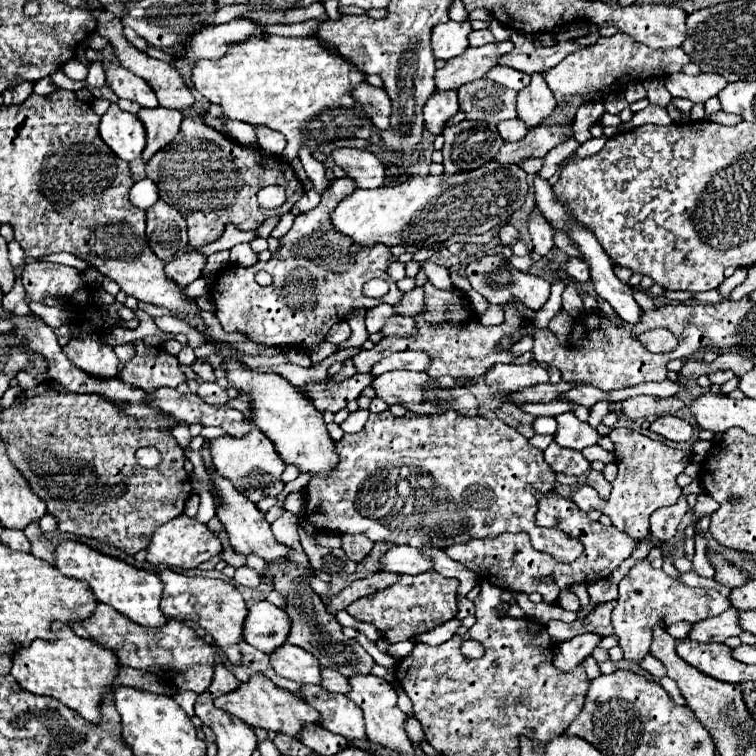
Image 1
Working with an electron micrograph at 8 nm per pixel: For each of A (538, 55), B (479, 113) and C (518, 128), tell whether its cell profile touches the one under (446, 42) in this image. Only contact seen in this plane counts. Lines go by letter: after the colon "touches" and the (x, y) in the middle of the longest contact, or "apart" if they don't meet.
A: apart
B: apart
C: apart

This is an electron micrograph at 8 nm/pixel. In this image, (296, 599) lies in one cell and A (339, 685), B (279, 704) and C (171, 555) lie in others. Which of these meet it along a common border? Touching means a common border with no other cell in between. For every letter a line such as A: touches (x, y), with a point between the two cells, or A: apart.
A: touches (335, 670)
B: apart
C: apart

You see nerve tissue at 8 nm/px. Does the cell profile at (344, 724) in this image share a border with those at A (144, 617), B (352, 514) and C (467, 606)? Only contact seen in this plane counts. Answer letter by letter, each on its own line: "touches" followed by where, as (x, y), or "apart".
A: apart
B: apart
C: apart

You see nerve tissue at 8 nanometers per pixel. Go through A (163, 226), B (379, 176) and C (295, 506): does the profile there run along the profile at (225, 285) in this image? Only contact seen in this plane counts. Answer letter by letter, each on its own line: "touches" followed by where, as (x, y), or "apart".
A: apart
B: touches (353, 180)
C: apart

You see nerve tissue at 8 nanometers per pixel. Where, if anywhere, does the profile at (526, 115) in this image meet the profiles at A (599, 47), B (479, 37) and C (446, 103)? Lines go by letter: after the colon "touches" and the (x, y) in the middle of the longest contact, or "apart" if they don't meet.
A: touches (553, 97)
B: apart
C: apart

